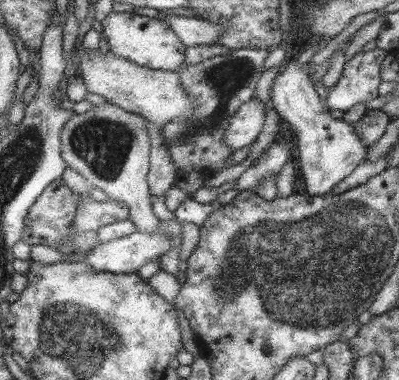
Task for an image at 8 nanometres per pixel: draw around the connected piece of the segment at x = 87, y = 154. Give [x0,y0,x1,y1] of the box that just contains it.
[60,104,161,233]

